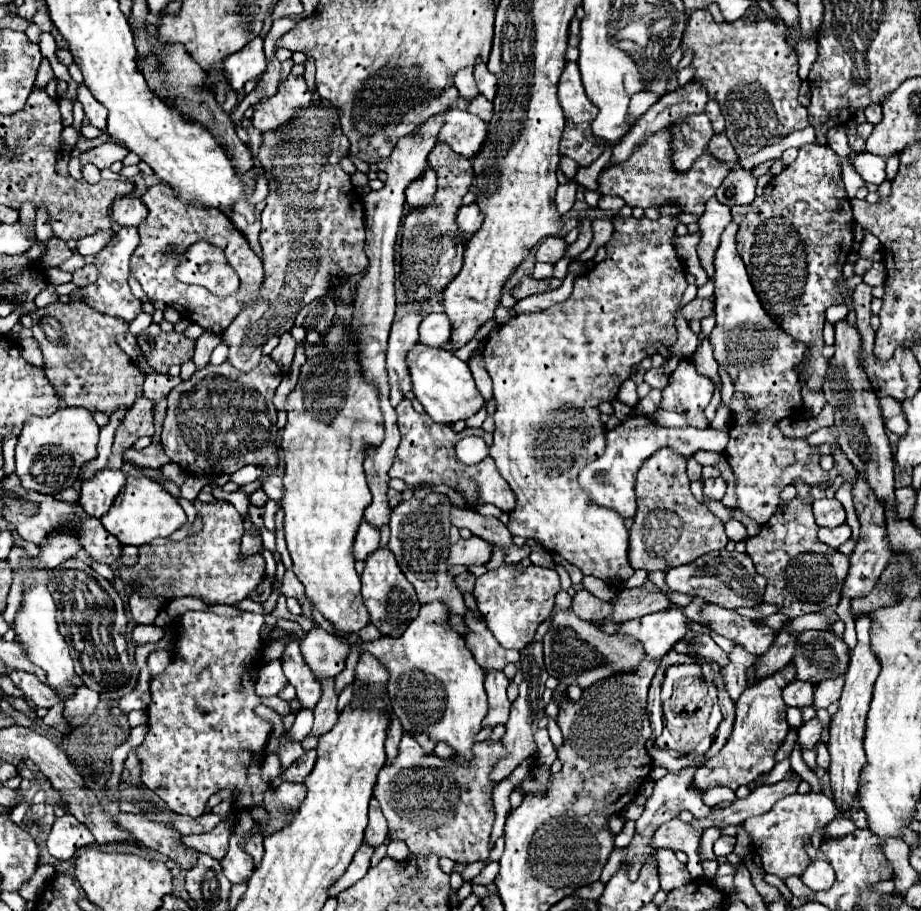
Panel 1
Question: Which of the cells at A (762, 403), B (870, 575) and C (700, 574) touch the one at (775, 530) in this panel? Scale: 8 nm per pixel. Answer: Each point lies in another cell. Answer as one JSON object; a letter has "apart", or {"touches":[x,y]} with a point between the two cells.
{"A":{"touches":[772,514]},"B":{"touches":[845,577]},"C":{"touches":[758,573]}}

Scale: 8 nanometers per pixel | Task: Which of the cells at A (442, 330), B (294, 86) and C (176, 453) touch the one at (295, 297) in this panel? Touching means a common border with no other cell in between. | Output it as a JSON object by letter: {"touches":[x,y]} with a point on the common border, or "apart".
{"A":"apart","B":{"touches":[296,110]},"C":{"touches":[240,370]}}

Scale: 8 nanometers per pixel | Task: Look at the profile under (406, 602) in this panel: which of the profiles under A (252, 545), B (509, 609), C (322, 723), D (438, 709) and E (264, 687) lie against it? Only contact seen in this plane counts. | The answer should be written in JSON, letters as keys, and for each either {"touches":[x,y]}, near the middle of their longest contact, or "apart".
{"A":"apart","B":"apart","C":"apart","D":{"touches":[406,628]},"E":"apart"}

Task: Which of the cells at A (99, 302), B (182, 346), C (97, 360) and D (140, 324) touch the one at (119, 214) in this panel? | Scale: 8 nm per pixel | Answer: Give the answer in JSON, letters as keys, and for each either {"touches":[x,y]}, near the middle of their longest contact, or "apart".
{"A":{"touches":[129,226]},"B":"apart","C":"apart","D":"apart"}

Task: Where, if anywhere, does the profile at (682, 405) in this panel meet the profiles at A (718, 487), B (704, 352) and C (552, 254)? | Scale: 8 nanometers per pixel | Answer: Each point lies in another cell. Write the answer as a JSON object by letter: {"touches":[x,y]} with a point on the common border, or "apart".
{"A":"apart","B":{"touches":[700,374]},"C":"apart"}

